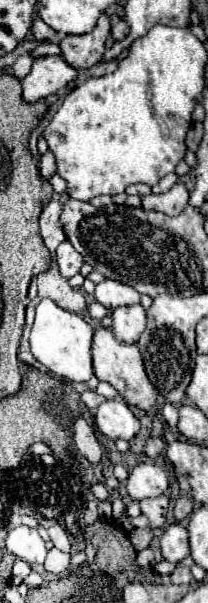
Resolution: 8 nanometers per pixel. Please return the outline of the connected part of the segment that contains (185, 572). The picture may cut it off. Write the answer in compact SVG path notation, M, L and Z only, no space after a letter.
M176 566L174 572L170 574L170 582L172 582L172 584L192 584L190 568L186 568L186 566Z

